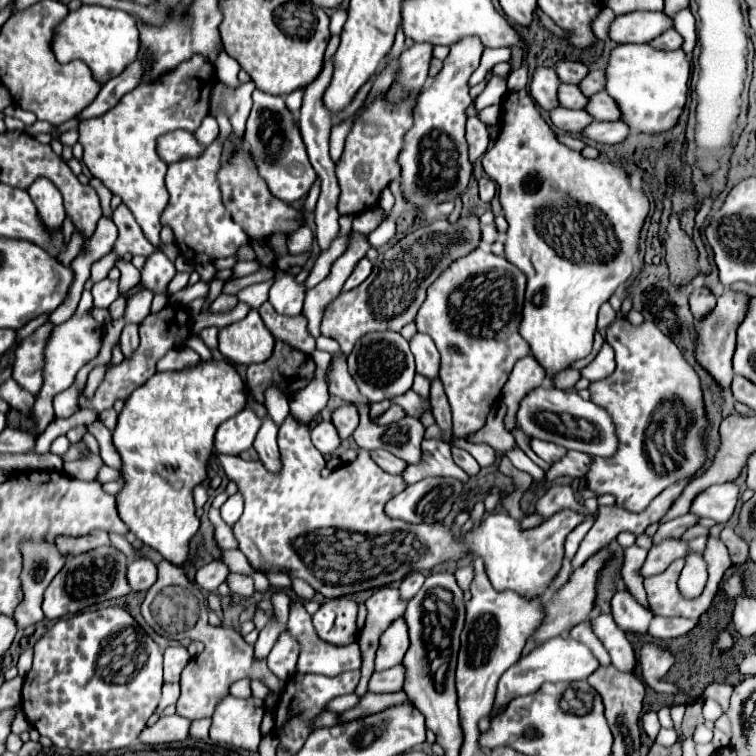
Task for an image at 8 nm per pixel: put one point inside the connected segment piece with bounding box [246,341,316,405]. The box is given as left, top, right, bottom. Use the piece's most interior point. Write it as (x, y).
(289, 369)

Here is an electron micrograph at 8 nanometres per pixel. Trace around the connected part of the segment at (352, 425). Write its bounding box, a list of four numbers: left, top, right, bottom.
[332,403,360,439]

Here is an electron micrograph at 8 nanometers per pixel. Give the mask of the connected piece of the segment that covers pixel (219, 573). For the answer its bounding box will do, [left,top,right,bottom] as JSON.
[196,559,228,591]

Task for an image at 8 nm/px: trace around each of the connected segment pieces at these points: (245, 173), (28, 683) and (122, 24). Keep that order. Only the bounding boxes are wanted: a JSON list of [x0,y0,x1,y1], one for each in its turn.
[[216,147,306,239],[22,606,162,753],[52,5,140,85]]

